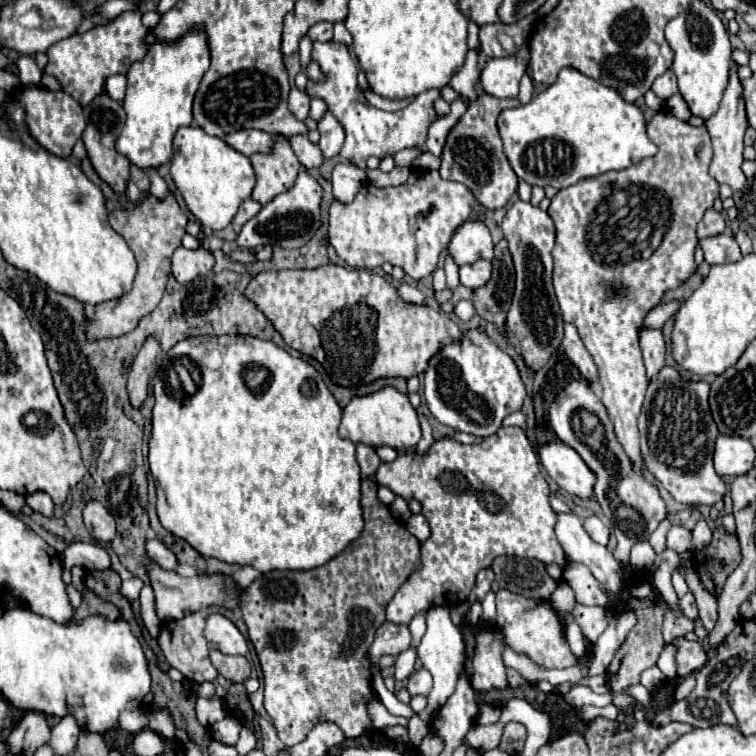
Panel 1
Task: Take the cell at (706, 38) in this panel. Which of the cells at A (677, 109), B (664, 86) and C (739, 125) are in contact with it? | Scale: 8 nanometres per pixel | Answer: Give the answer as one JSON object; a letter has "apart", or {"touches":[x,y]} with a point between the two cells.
{"A":{"touches":[686,103]},"B":{"touches":[676,78]},"C":{"touches":[722,95]}}

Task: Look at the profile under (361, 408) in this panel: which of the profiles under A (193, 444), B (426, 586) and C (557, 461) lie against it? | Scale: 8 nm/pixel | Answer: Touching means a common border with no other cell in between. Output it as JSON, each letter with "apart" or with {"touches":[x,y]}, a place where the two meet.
{"A":{"touches":[339,434]},"B":{"touches":[405,452]},"C":"apart"}

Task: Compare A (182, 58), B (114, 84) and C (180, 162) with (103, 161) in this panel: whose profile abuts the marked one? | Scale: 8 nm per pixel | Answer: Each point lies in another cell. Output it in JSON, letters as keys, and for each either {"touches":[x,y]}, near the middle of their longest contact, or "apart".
{"A":{"touches":[120,135]},"B":{"touches":[113,98]},"C":"apart"}

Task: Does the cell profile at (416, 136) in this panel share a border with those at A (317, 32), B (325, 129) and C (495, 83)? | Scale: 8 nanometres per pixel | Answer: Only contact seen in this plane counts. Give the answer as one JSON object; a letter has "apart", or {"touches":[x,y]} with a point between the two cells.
{"A":{"touches":[323,41]},"B":{"touches":[342,128]},"C":"apart"}

